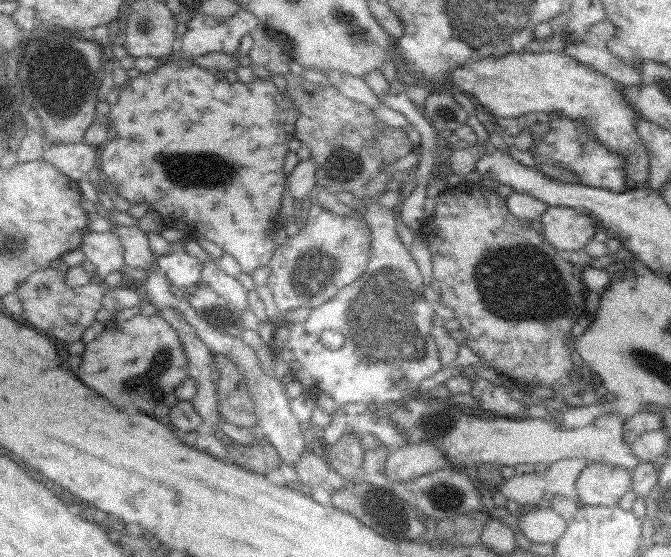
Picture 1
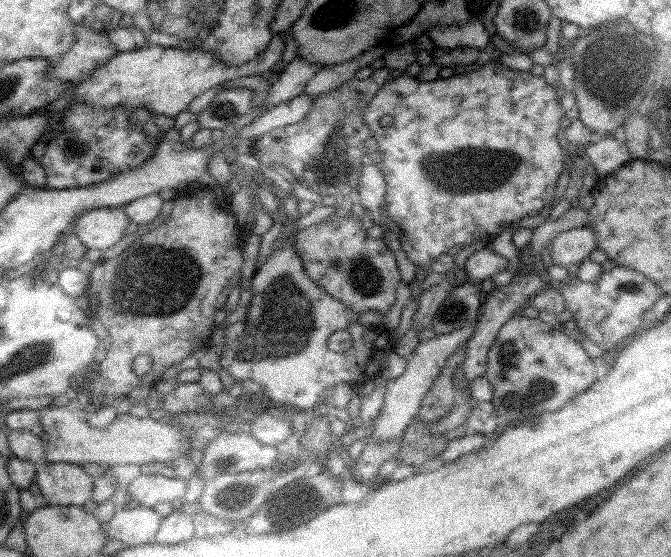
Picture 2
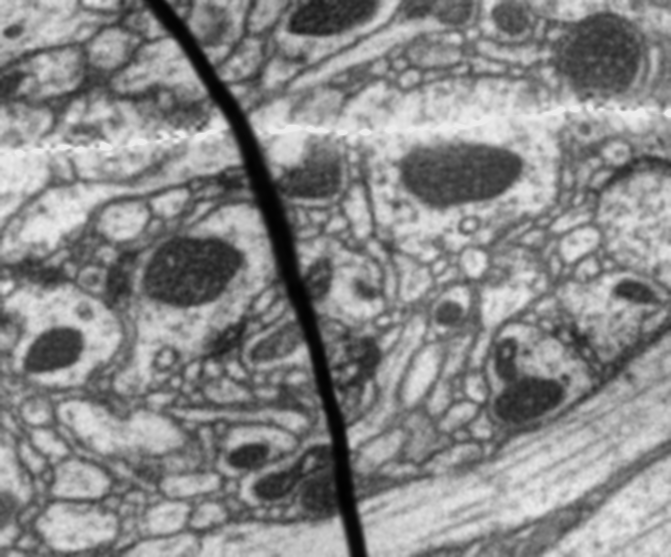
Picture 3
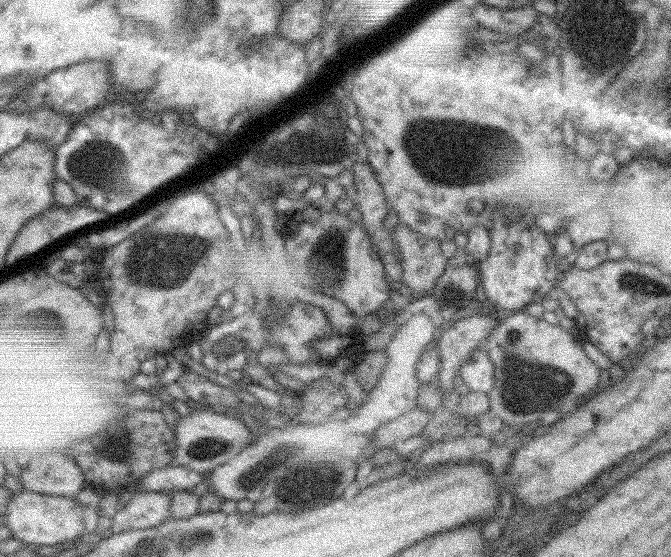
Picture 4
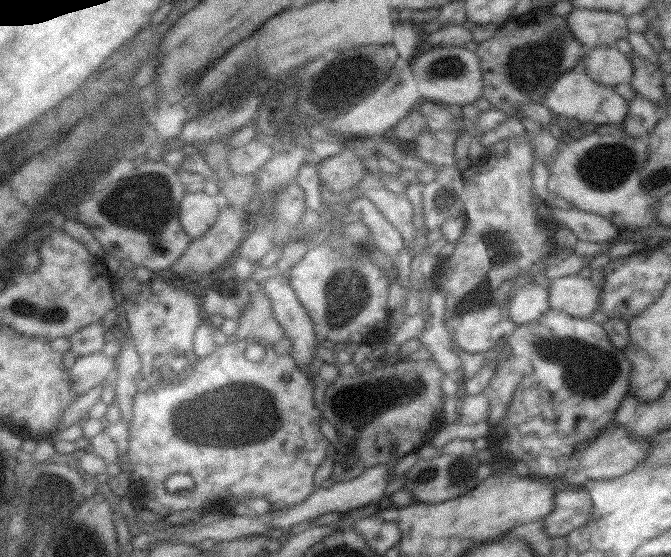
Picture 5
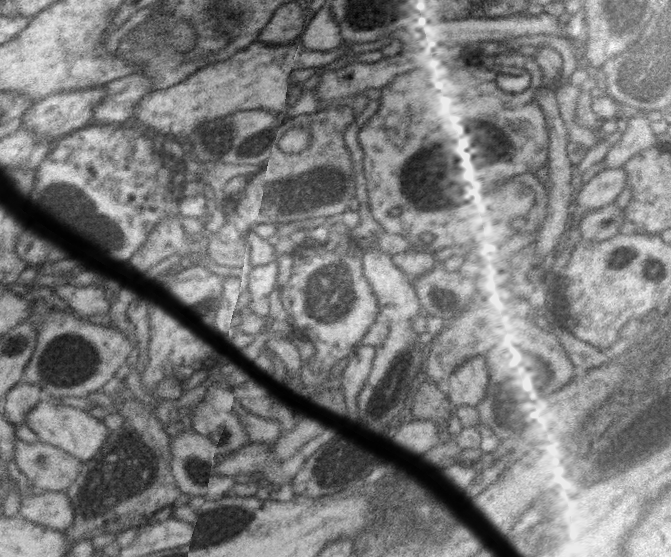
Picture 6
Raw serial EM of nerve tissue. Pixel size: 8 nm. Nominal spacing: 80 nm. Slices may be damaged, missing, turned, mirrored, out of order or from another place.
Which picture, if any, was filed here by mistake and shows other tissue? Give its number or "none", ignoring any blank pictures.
none

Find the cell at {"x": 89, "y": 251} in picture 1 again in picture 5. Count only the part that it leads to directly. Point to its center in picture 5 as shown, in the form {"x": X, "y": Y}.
{"x": 88, "y": 370}

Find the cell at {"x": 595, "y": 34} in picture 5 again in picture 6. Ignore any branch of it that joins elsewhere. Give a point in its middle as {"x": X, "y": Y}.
{"x": 55, "y": 509}

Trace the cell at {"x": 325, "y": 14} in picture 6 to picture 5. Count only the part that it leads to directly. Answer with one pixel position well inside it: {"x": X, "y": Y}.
{"x": 381, "y": 535}

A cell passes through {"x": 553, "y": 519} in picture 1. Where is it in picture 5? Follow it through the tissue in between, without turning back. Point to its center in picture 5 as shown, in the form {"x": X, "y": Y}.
{"x": 496, "y": 6}

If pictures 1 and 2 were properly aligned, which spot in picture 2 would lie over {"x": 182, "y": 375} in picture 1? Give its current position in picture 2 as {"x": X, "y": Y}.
{"x": 488, "y": 375}

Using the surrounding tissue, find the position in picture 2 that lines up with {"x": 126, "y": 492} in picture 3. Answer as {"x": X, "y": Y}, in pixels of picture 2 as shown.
{"x": 104, "y": 498}

